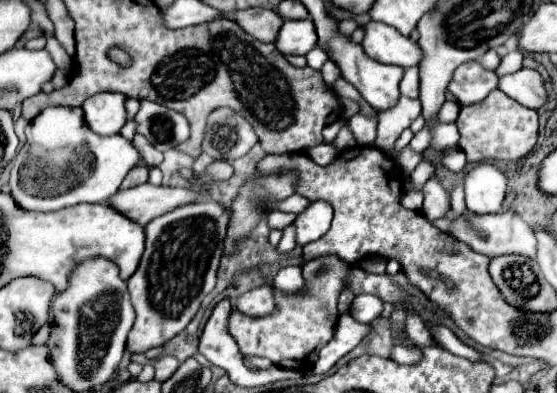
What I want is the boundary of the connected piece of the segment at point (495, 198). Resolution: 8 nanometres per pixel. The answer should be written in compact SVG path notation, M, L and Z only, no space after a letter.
M481 162L465 174L465 204L471 212L499 212L505 198L507 176L489 162Z

